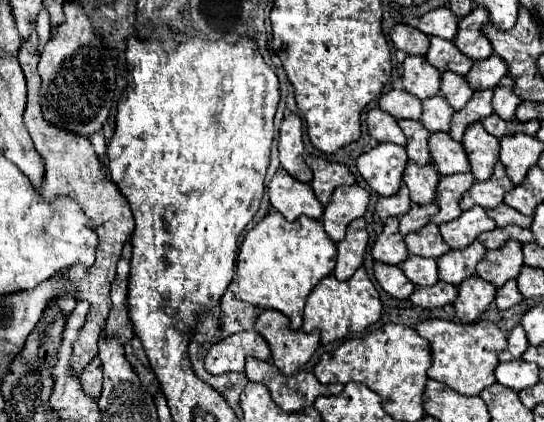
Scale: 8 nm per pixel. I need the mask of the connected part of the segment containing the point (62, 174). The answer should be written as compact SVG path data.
M37 32L31 34L31 38L27 42L23 42L21 50L19 50L19 64L23 68L23 74L27 78L27 88L29 88L29 96L27 96L27 110L25 110L25 126L35 142L35 150L41 154L43 162L45 162L45 182L41 188L41 196L47 202L57 200L59 196L67 196L71 200L75 200L81 210L89 216L91 228L95 230L99 244L97 244L97 260L93 268L87 268L83 265L75 265L68 268L65 276L70 284L75 288L75 300L85 300L91 304L85 324L79 332L79 338L73 342L73 356L71 356L71 374L79 376L83 372L83 368L97 356L97 342L101 336L101 330L105 326L105 320L109 316L111 310L111 300L109 300L109 288L111 282L115 278L115 266L121 258L121 250L123 244L129 240L129 236L133 234L133 214L129 204L125 202L123 194L119 194L117 186L107 180L107 176L101 172L101 164L99 158L89 142L89 138L77 136L77 134L67 134L63 130L55 130L55 126L47 124L43 120L41 114L41 106L39 106L39 86L41 86L41 78L37 74L37 62L39 62L39 54L35 50L37 46Z

